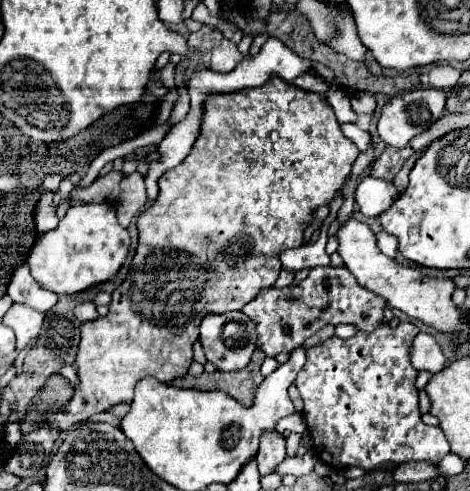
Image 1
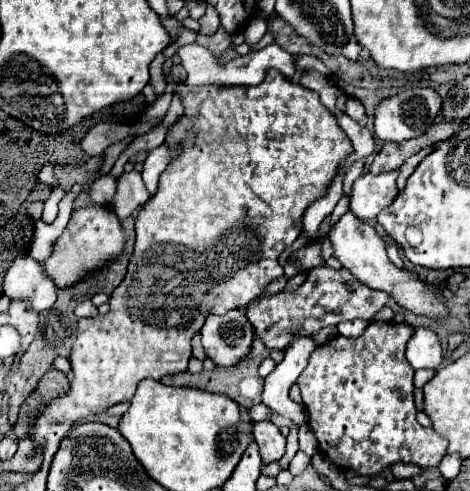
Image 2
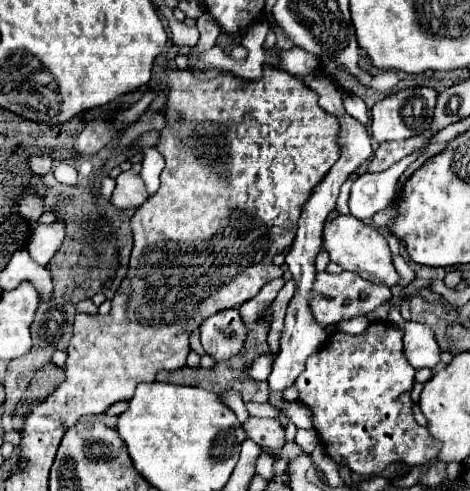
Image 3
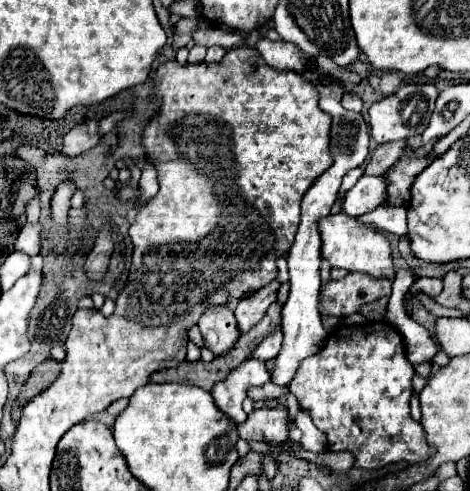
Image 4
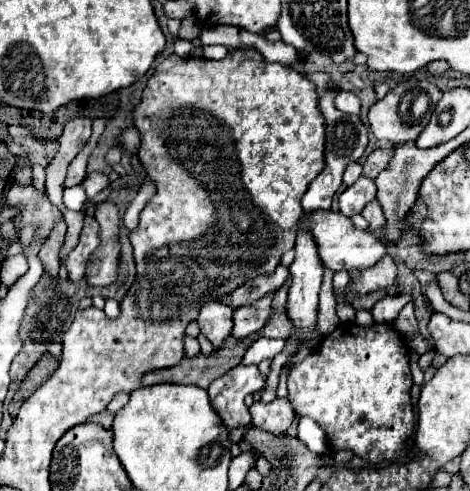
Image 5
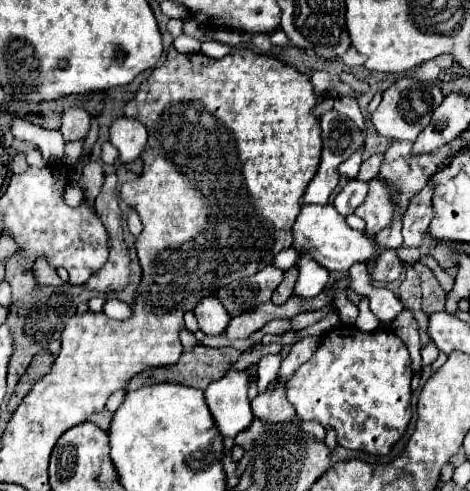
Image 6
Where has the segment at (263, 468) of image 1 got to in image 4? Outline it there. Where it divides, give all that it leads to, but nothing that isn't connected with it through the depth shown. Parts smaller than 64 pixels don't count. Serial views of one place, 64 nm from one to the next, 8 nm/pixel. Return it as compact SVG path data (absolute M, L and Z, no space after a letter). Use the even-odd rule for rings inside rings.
M278 404L274 408L254 408L248 420L238 426L238 436L242 440L276 440L284 442L288 438L288 408Z

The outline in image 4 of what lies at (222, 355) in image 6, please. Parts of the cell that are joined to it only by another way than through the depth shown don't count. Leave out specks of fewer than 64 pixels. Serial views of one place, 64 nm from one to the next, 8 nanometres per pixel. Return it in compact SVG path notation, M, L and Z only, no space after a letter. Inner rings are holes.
M274 302L274 304L268 308L266 316L260 320L260 324L256 324L256 328L252 328L248 334L242 334L242 336L238 338L236 346L234 346L228 354L216 356L212 362L202 362L202 360L198 360L198 362L188 362L188 360L184 360L184 362L182 362L180 366L176 366L176 368L168 368L168 370L158 370L158 372L154 372L154 374L150 376L150 382L180 382L180 384L192 384L192 386L210 390L216 382L224 380L224 376L228 376L232 369L236 368L240 363L246 360L246 358L250 358L250 352L256 348L256 344L262 342L266 336L270 336L272 330L276 330L276 328L282 324L282 314L280 314L280 312L282 312L282 306L280 306L278 302Z

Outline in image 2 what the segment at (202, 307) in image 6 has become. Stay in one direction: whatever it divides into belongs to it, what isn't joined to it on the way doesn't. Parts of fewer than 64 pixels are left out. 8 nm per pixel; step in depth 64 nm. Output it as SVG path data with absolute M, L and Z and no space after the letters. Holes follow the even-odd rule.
M230 310L222 316L210 314L200 334L206 356L218 366L232 366L248 354L254 328L242 310Z

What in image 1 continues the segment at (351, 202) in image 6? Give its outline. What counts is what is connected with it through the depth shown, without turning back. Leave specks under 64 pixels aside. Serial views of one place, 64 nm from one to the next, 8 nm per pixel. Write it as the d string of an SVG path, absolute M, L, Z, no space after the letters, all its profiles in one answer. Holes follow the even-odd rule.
M366 176L360 180L360 184L356 186L354 198L358 204L358 210L364 216L378 216L380 212L388 210L390 204L394 202L398 190L390 180L382 180L382 178L374 178L374 176Z

